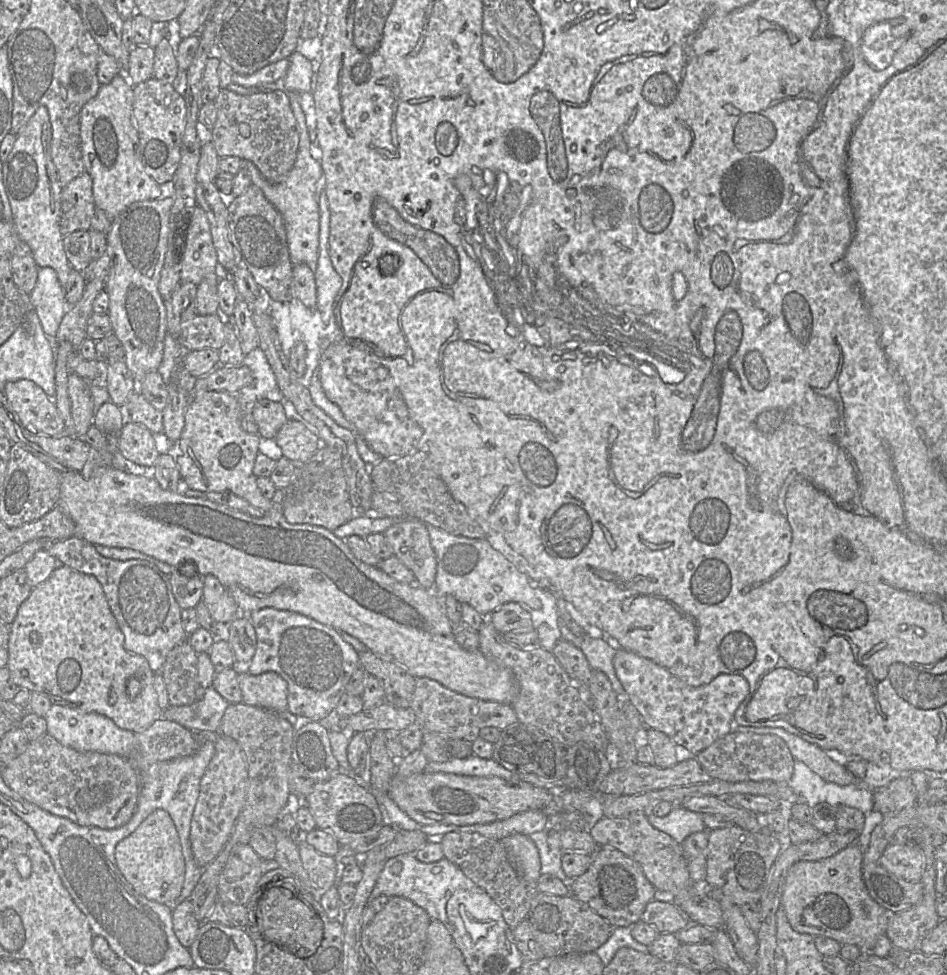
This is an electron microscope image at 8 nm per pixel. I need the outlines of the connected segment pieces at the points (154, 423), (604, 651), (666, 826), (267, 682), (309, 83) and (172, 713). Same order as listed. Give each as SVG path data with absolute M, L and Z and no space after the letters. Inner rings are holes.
M139 391L120 409L127 422L141 424L153 434L163 433L163 413L156 410Z
M587 633L581 635L580 649L592 670L600 670L605 673L611 682L612 688L618 695L625 695L624 688L616 676L613 660L616 649L600 638L592 638Z
M675 805L665 816L648 814L648 821L655 828L670 835L681 844L689 835L706 829L703 814Z
M269 671L259 675L239 672L238 682L242 703L278 713L287 710L287 683L276 672Z
M295 51L289 58L289 68L284 78L272 83L255 86L258 92L286 90L299 93L311 93L314 85L314 71L311 61Z
M212 686L208 687L204 696L187 706L171 706L162 710L161 717L174 721L192 732L219 733L219 726L226 708L226 701Z

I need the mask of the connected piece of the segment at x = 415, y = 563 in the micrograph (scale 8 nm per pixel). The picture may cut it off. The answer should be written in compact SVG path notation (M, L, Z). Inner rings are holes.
M404 518L389 527L384 537L396 556L416 578L416 584L434 588L437 560L424 522Z

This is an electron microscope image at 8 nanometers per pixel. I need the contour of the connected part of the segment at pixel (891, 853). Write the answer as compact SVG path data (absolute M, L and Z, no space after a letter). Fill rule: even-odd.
M891 842L883 851L879 863L898 878L919 882L923 872L923 858L920 847Z

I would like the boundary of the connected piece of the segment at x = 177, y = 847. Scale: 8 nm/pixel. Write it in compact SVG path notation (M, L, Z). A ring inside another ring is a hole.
M154 810L133 833L118 842L115 860L135 891L148 900L173 907L183 888L185 860L175 824L165 810Z

